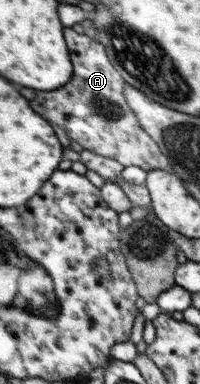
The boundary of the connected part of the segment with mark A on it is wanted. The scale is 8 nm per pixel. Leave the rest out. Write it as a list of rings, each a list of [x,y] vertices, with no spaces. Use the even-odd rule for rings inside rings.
[[[72,28],[64,30],[64,38],[68,42],[74,74],[60,90],[38,92],[30,102],[32,110],[63,128],[72,141],[94,154],[114,159],[125,167],[138,166],[146,172],[169,169],[170,160],[140,126],[137,116],[128,106],[123,93],[126,82],[108,58],[102,44],[74,32]]]

